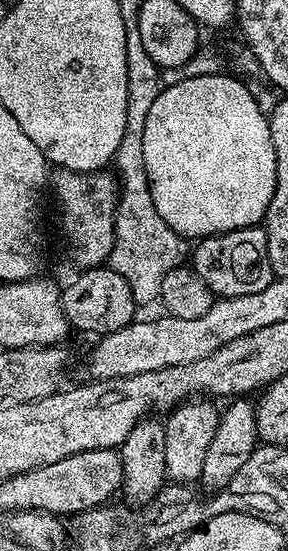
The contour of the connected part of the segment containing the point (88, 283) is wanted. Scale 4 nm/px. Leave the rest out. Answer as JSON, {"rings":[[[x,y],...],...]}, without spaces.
{"rings":[[[102,264],[92,268],[85,268],[74,282],[69,282],[61,290],[61,307],[67,316],[70,327],[74,331],[82,330],[85,334],[104,336],[111,332],[119,332],[119,328],[130,326],[138,313],[137,302],[131,296],[131,288],[123,276]]]}

